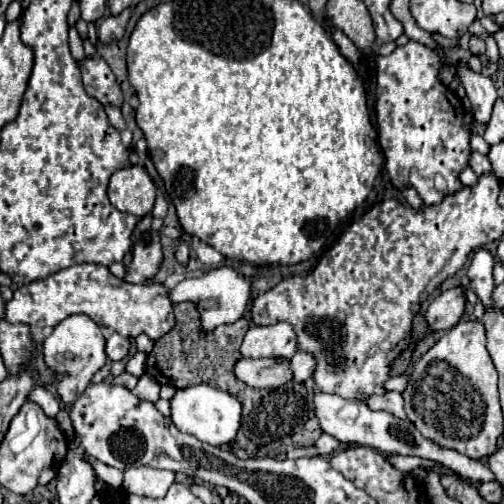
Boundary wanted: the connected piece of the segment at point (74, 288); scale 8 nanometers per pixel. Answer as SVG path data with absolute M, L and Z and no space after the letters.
M77 264L71 268L65 268L61 272L55 272L47 276L45 280L35 280L31 284L19 286L13 292L13 298L5 302L5 320L11 324L29 324L29 326L57 326L61 320L65 320L71 314L87 314L91 320L95 320L99 326L109 326L111 330L119 332L121 336L135 338L139 334L147 334L151 340L161 338L167 334L177 322L173 314L173 302L169 298L169 288L163 284L131 284L125 282L109 272L109 268L99 264Z

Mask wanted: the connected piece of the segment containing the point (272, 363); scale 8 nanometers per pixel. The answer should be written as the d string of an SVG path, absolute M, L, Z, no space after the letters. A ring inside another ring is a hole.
M241 358L235 362L235 378L245 382L251 388L257 388L257 390L279 388L281 384L291 382L291 370L287 368L287 364L289 364L287 360L281 362L281 360L247 360L247 358Z

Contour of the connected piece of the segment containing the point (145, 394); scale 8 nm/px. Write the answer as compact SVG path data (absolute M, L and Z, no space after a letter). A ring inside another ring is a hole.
M143 374L143 376L139 378L139 382L137 382L137 386L135 386L133 392L135 392L141 400L149 400L149 402L159 400L159 384L157 384L151 376L147 376L147 374Z

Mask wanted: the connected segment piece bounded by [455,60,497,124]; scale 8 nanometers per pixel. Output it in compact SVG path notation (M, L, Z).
M455 62L455 70L457 70L457 78L461 82L461 86L467 92L467 98L473 104L473 118L479 122L489 122L491 118L491 108L497 100L497 90L493 86L493 82L489 78L485 78L479 72L473 72L471 66L467 62Z

